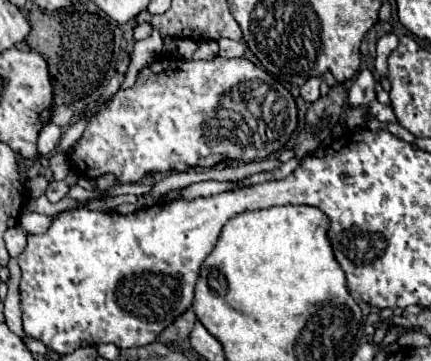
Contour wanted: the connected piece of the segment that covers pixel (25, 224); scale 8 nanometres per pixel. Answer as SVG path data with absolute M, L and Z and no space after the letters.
M22 211L22 215L20 215L20 225L30 235L38 235L38 233L48 231L50 223L52 223L52 217L40 215L36 211Z

